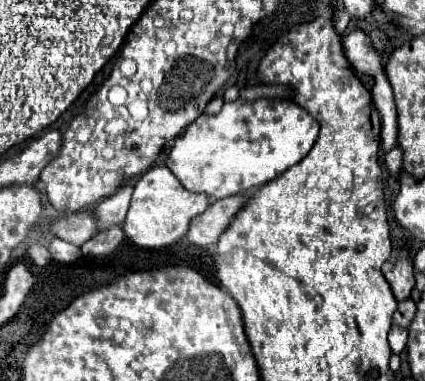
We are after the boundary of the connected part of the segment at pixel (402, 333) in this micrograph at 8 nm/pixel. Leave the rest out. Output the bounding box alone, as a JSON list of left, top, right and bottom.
[388,326,408,354]

